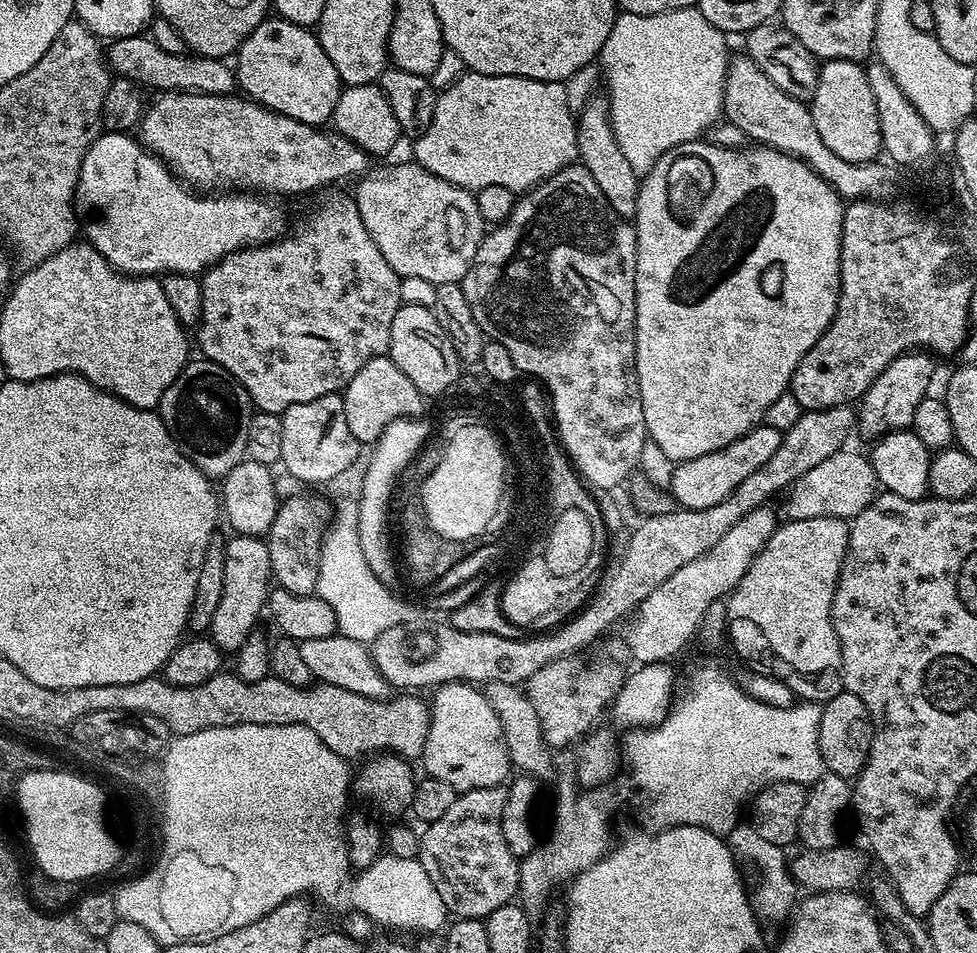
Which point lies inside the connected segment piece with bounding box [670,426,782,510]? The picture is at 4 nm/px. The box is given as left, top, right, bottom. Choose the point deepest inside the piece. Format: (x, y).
(698, 483)

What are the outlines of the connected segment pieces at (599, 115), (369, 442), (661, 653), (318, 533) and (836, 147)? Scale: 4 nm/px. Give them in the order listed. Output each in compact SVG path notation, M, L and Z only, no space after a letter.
M603 103L591 104L579 113L576 122L576 151L579 163L583 164L586 170L590 170L590 178L598 182L598 190L602 190L611 208L624 220L631 221L638 206L641 177L634 170L634 166L626 162L626 154L622 154L622 146L618 146L618 138L614 138L607 107Z
M387 354L375 356L350 378L342 393L346 406L346 422L350 422L350 430L361 445L372 446L382 435L383 431L396 419L404 417L423 417L426 397L420 393L418 386L394 366Z
M761 506L750 510L706 554L686 562L682 570L674 570L648 600L643 600L634 615L627 621L628 648L637 665L663 664L671 661L692 640L696 627L704 624L704 614L717 602L723 601L742 582L742 574L750 566L762 546L773 536L778 527L776 512L772 506Z
M293 494L281 503L274 518L274 526L269 530L266 543L270 550L270 566L275 583L290 590L290 594L310 596L318 586L320 551L324 545L324 533L330 523L330 506L316 496Z
M826 60L820 64L818 90L810 102L814 127L826 146L838 158L851 164L871 164L881 155L882 126L878 118L878 102L870 90L865 65L855 60Z

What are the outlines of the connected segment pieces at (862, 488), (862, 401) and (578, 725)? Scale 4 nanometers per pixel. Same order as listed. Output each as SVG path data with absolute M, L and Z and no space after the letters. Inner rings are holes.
M841 450L830 454L826 462L814 466L814 470L806 470L802 478L787 489L784 500L785 517L788 520L802 518L830 518L837 516L839 520L851 521L878 494L878 481L872 469L871 459L860 452Z
M913 350L890 362L858 401L858 432L879 438L886 432L911 429L918 402L922 402L931 389L928 388L932 384L931 359L933 357L927 351Z
M575 655L550 662L542 666L538 674L531 676L526 685L528 698L541 722L541 733L552 750L564 748L567 744L575 745L581 738L587 737L597 727L596 719L606 712L626 679L626 671L616 660L583 664L580 659L579 655Z

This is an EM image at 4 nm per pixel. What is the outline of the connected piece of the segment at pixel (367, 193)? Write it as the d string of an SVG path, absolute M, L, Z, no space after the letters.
M392 164L389 168L369 171L359 181L354 191L354 199L358 206L358 214L370 230L370 238L378 250L382 250L382 258L390 262L390 266L405 281L425 280L429 286L438 284L460 284L466 270L474 262L474 254L478 254L478 246L486 235L486 225L482 214L478 214L478 202L475 195L467 188L459 188L446 178L438 178L422 165Z

